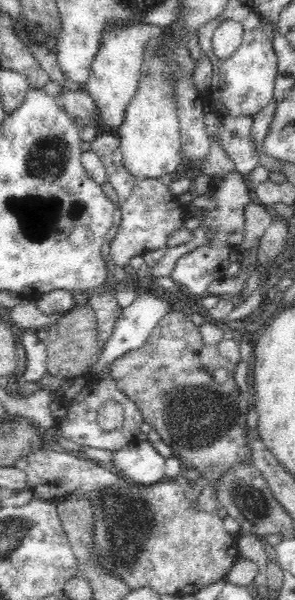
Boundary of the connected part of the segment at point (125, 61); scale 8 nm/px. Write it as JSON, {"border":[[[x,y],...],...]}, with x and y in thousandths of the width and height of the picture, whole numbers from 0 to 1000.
{"border":[[[424,40],[420,45],[363,47],[346,55],[285,150],[322,167],[325,185],[363,208],[403,212],[417,205],[431,177],[461,157],[485,125],[485,78],[512,68],[512,62],[546,55],[553,47],[505,40]]]}

